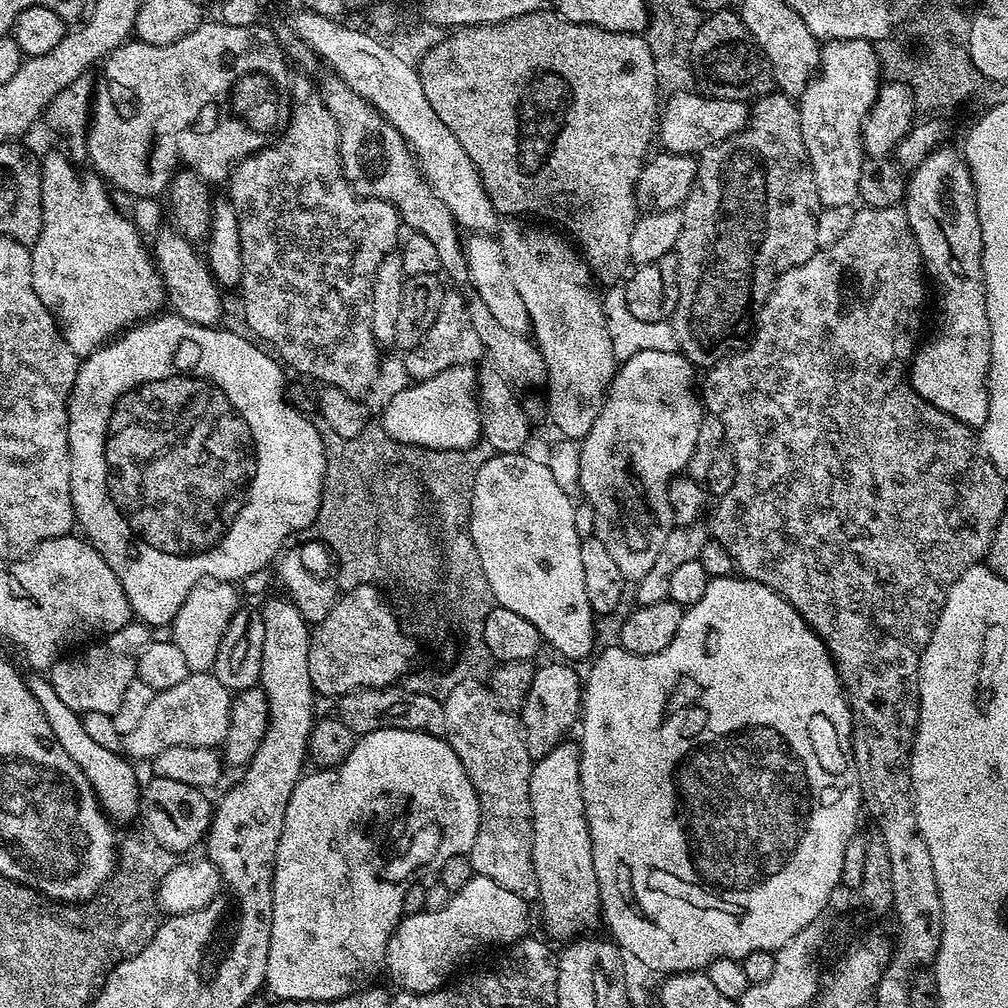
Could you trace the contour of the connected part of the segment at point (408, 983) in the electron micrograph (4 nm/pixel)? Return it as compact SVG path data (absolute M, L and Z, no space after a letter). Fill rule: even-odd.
M473 874L470 882L466 882L460 892L451 893L449 904L442 909L430 909L401 919L388 943L386 972L392 975L397 989L406 992L435 992L449 983L448 975L455 970L456 963L463 956L468 956L479 948L488 948L492 943L500 944L499 946L514 944L529 935L528 908L529 901L518 898L518 894L510 894L510 890L498 886L498 882Z

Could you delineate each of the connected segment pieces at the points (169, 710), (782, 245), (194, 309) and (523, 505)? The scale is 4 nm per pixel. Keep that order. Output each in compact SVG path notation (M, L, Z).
M193 672L178 682L178 686L156 693L140 725L122 737L123 751L133 761L148 762L153 756L162 754L162 750L170 750L170 746L219 749L226 738L226 730L230 730L232 697L233 693L211 672Z
M773 90L768 95L760 97L751 105L749 122L741 132L736 132L730 138L726 138L722 142L710 146L705 152L699 153L696 165L696 181L682 205L684 214L682 234L674 249L678 258L678 294L680 297L670 321L675 347L693 366L700 370L707 370L719 362L721 356L739 349L745 343L746 337L753 331L754 321L757 319L760 307L766 302L766 298L772 287L776 285L779 276L794 266L806 263L818 251L816 243L818 242L818 214L821 207L818 198L818 186L814 182L814 170L808 157L806 142L802 138L800 105L793 97L787 96L785 92Z
M172 228L161 229L152 242L153 260L164 282L165 297L175 315L195 325L215 327L224 312L223 291L205 259L194 250L195 245Z
M520 452L497 453L488 458L474 478L468 519L468 529L482 562L482 574L486 574L486 582L490 582L497 605L522 614L522 618L538 630L541 641L561 652L564 655L561 657L568 662L587 661L593 655L597 623L582 578L581 538L574 528L576 507L573 497L563 493L554 482L545 461L535 462Z

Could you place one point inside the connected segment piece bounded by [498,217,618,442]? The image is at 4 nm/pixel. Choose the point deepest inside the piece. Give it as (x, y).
(566, 314)

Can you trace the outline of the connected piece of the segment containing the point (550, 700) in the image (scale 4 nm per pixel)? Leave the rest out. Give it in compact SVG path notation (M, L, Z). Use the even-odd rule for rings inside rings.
M568 662L544 664L535 669L533 684L526 694L525 704L519 710L518 719L524 733L526 750L535 762L550 750L569 739L568 731L577 727L582 716L582 676Z

